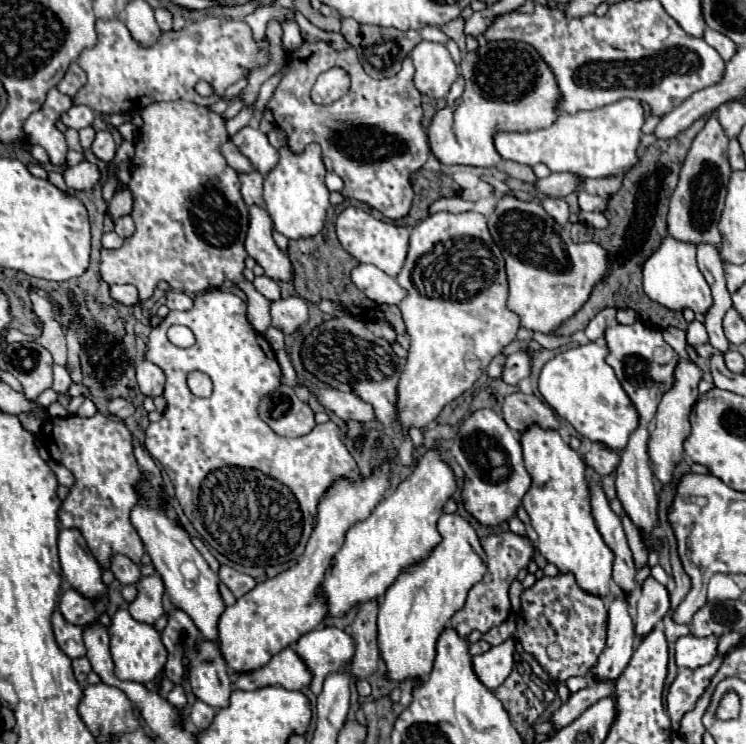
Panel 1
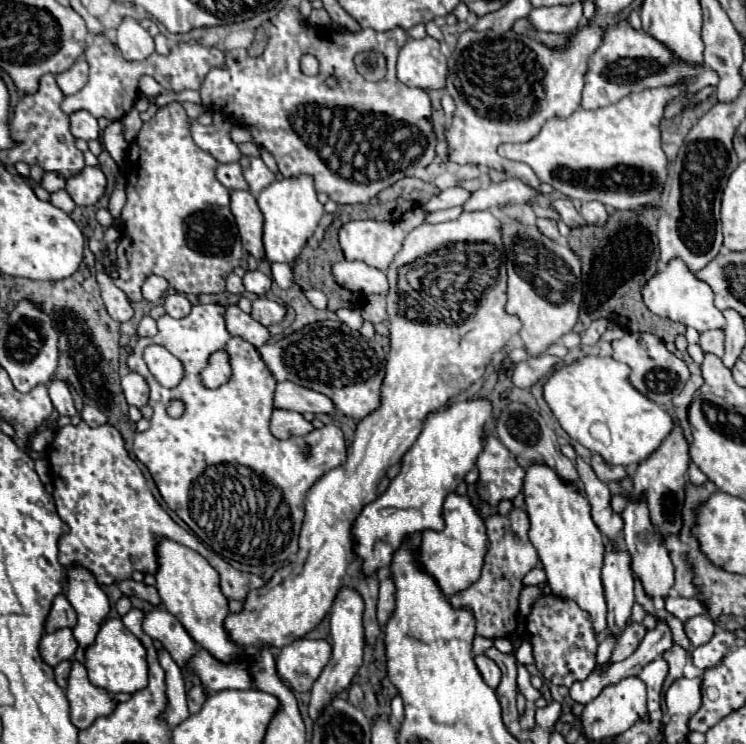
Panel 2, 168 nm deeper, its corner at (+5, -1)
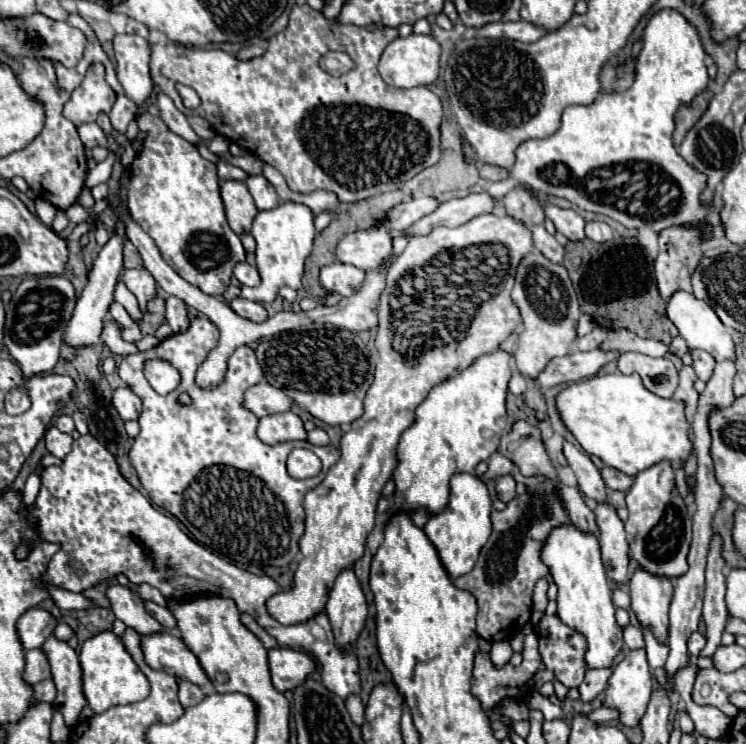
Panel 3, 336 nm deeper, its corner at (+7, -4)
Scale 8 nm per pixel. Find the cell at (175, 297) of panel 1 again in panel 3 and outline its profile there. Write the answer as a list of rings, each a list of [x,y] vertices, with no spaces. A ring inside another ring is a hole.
[[[169,296],[167,304],[165,304],[165,318],[167,318],[167,324],[173,328],[173,332],[185,330],[189,326],[187,304],[181,298]]]

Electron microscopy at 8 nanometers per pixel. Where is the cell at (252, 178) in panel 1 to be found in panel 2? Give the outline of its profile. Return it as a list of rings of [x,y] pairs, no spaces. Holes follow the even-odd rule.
[[[223,163],[217,167],[217,179],[227,187],[227,189],[249,189],[247,181],[243,179],[243,171],[239,163]]]

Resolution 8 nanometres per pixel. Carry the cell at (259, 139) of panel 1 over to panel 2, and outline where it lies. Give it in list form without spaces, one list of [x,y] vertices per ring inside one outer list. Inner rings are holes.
[[[243,155],[239,159],[241,167],[243,167],[243,175],[249,183],[249,191],[253,195],[259,195],[259,191],[267,185],[271,185],[275,181],[275,175],[267,169],[267,165],[263,163],[263,159],[257,159],[257,157],[247,157]]]

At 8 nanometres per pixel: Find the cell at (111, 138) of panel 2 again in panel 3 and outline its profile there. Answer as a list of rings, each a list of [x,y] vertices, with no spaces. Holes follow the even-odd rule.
[[[117,96],[117,102],[113,104],[111,112],[109,112],[109,118],[111,118],[111,126],[125,134],[127,132],[127,126],[133,118],[137,118],[137,104],[133,100],[129,100],[127,96]]]

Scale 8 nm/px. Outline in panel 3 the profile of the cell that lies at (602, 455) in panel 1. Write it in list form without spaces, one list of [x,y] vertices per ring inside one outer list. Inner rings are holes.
[[[609,466],[601,468],[601,476],[611,490],[629,490],[629,486],[633,484],[633,478],[629,478],[627,474],[623,474],[615,468],[609,468]]]

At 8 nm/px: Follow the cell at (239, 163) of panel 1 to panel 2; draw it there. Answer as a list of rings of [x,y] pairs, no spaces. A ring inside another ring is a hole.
[[[221,113],[213,115],[213,125],[209,125],[209,127],[201,125],[197,119],[191,119],[189,129],[191,129],[193,141],[203,151],[211,153],[219,163],[233,163],[233,161],[241,159],[239,147],[229,137],[231,123]]]

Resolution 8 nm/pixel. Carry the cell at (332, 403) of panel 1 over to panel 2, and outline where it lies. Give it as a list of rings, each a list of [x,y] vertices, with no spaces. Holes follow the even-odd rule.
[[[291,381],[277,383],[275,397],[273,397],[273,407],[275,409],[287,409],[287,411],[297,411],[297,413],[335,413],[335,405],[331,399],[325,395],[305,389],[301,385],[295,385]]]

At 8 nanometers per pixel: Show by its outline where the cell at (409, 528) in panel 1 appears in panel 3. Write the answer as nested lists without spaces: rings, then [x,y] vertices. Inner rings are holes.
[[[503,350],[481,356],[481,358],[477,358],[477,362],[473,362],[473,366],[469,366],[455,378],[449,378],[449,380],[437,384],[429,392],[429,396],[417,408],[413,424],[399,438],[397,468],[393,472],[395,492],[393,492],[393,506],[387,510],[389,516],[399,514],[399,512],[411,514],[417,510],[423,510],[429,516],[443,512],[449,502],[451,476],[459,474],[459,472],[473,472],[479,462],[487,460],[493,452],[497,452],[499,438],[507,430],[505,396],[507,396],[507,382],[511,378],[509,358],[511,356]]]

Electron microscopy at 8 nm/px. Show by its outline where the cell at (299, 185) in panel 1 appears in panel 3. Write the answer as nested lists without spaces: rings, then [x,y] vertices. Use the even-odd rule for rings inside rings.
[[[279,202],[277,208],[261,210],[255,220],[251,234],[257,242],[257,268],[259,274],[263,270],[261,286],[257,288],[241,288],[241,298],[255,300],[255,302],[273,302],[277,296],[277,290],[281,286],[291,286],[293,290],[301,288],[301,276],[303,276],[303,264],[305,258],[311,252],[313,238],[315,238],[315,214],[309,206],[299,202]],[[261,252],[269,254],[261,260]],[[263,266],[263,268],[261,268]]]

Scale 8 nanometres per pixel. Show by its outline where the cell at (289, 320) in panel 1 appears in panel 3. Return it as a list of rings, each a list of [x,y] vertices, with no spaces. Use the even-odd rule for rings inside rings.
[[[235,298],[235,300],[231,302],[231,308],[233,308],[239,316],[243,316],[243,318],[247,318],[247,320],[253,320],[253,322],[265,322],[267,316],[269,316],[263,304],[253,302],[253,300],[245,300],[245,298]]]

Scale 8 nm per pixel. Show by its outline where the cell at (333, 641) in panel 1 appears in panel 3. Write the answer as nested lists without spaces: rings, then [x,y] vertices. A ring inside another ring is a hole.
[[[277,646],[269,650],[269,670],[273,686],[287,692],[301,686],[317,670],[317,662],[299,648]]]

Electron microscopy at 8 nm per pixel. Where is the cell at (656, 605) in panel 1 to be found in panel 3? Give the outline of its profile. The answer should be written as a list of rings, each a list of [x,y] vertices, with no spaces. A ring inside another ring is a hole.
[[[619,650],[619,654],[617,654],[615,660],[613,660],[613,666],[609,666],[609,668],[597,668],[597,670],[587,670],[585,680],[583,680],[583,684],[579,686],[579,692],[581,692],[581,700],[583,700],[583,702],[591,702],[593,698],[597,698],[597,696],[605,690],[607,680],[609,680],[609,676],[613,674],[613,668],[615,668],[623,658],[625,658],[625,650]]]

